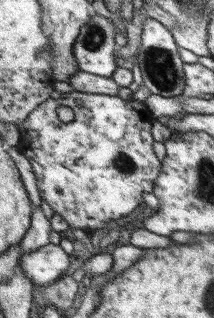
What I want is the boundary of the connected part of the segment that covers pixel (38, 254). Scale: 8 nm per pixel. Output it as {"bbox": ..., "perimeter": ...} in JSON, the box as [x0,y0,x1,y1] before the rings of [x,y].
{"bbox":[21,243,72,285],"perimeter":[[[51,243],[25,253],[21,265],[36,285],[49,285],[66,276],[72,267],[72,257],[60,244]]]}

